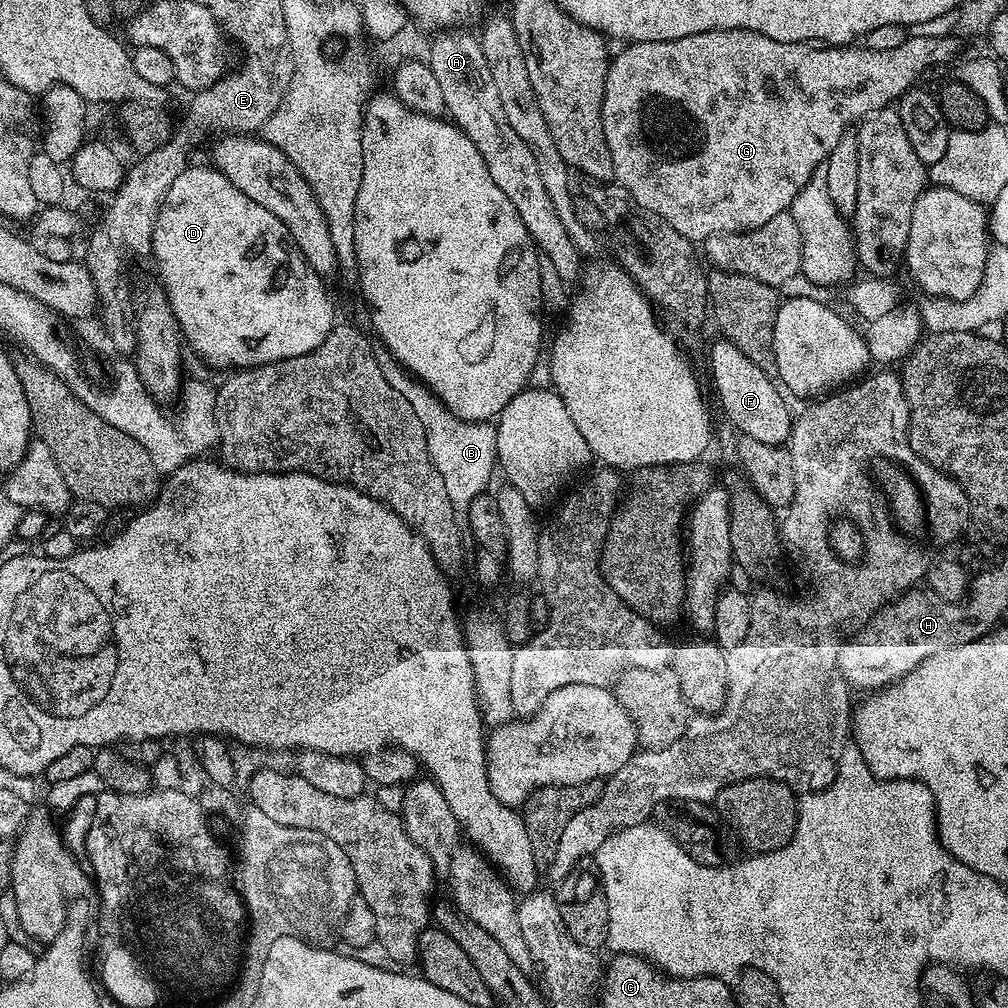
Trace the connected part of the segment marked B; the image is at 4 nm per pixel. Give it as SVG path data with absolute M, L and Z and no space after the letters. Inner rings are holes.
M455 418L449 421L448 436L440 428L427 433L428 453L438 474L444 479L446 498L450 498L453 508L464 510L470 502L474 502L474 498L489 491L492 471L497 471L496 426L492 422L469 422Z

